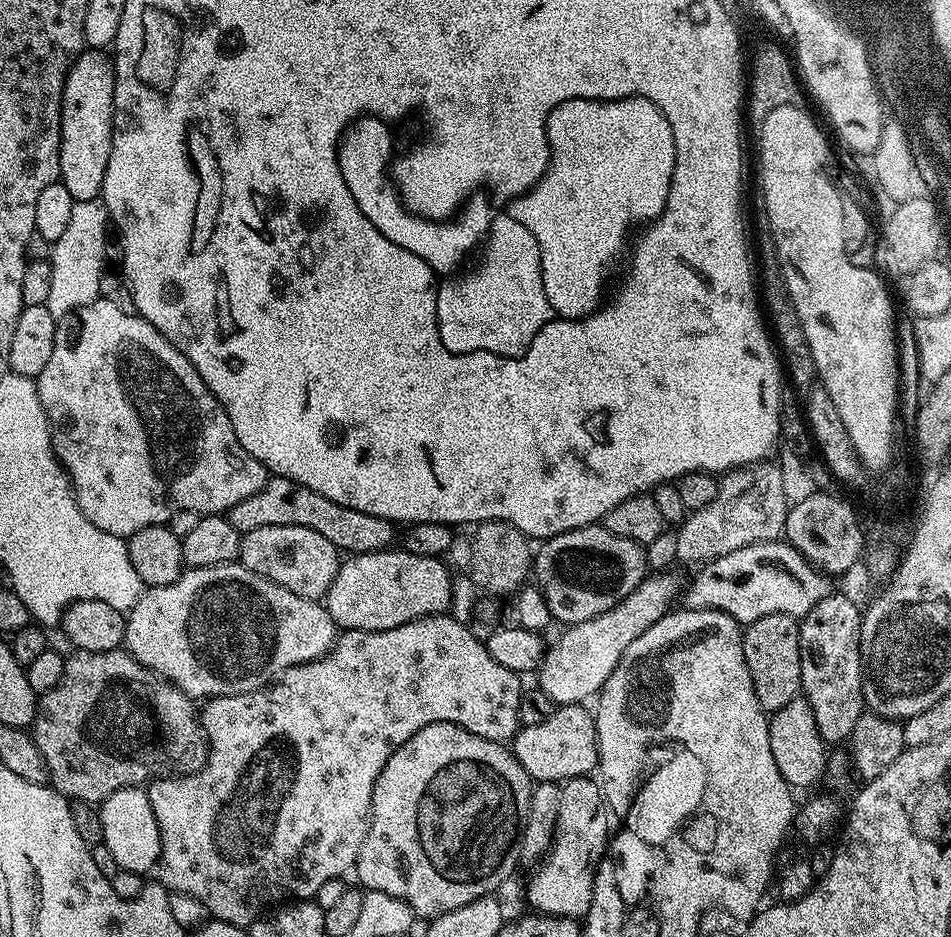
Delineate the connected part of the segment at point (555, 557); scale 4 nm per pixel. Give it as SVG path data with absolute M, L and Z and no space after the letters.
M588 524L584 528L560 532L556 536L547 537L542 544L544 545L537 547L534 552L534 583L542 590L546 606L550 606L553 621L561 620L561 625L564 626L586 622L586 618L598 618L598 614L606 614L606 610L618 606L618 602L622 602L626 594L633 592L649 571L641 545L630 538L610 534L610 530L600 524Z

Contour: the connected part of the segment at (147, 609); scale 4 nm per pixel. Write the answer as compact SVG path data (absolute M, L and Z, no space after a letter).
M237 562L234 564L215 564L205 568L188 568L180 573L177 580L170 582L170 586L145 587L141 591L138 602L127 613L124 621L123 647L135 660L142 662L142 666L154 670L162 678L169 680L176 688L182 689L187 696L211 698L261 691L265 686L271 685L273 681L283 676L287 668L317 660L319 656L327 654L332 649L332 645L335 644L337 635L336 623L332 621L330 614L324 609L323 603L302 598L298 594L262 578L262 574L254 574L254 570L246 570Z

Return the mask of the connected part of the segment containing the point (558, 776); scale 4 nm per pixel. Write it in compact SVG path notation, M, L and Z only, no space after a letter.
M584 704L559 705L546 722L538 726L523 726L512 737L510 747L514 758L518 758L522 770L526 770L533 782L560 784L597 771L600 759L596 745L596 718L586 709Z

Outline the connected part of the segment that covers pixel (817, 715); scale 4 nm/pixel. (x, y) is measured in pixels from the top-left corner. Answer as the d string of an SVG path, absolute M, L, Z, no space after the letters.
M829 594L800 620L800 657L802 658L800 686L804 699L810 702L810 710L814 710L814 722L818 722L818 734L822 734L825 745L828 746L840 746L843 740L845 743L851 737L854 722L858 722L858 718L866 710L860 665L861 619L861 605L856 605L848 596Z

